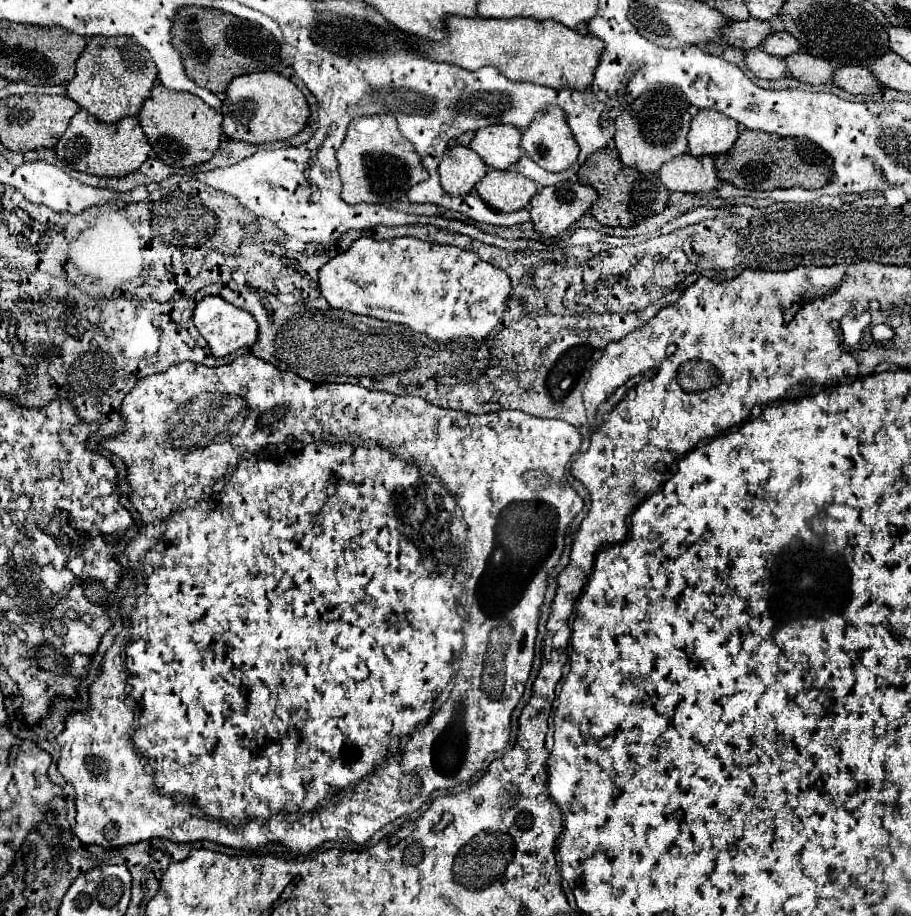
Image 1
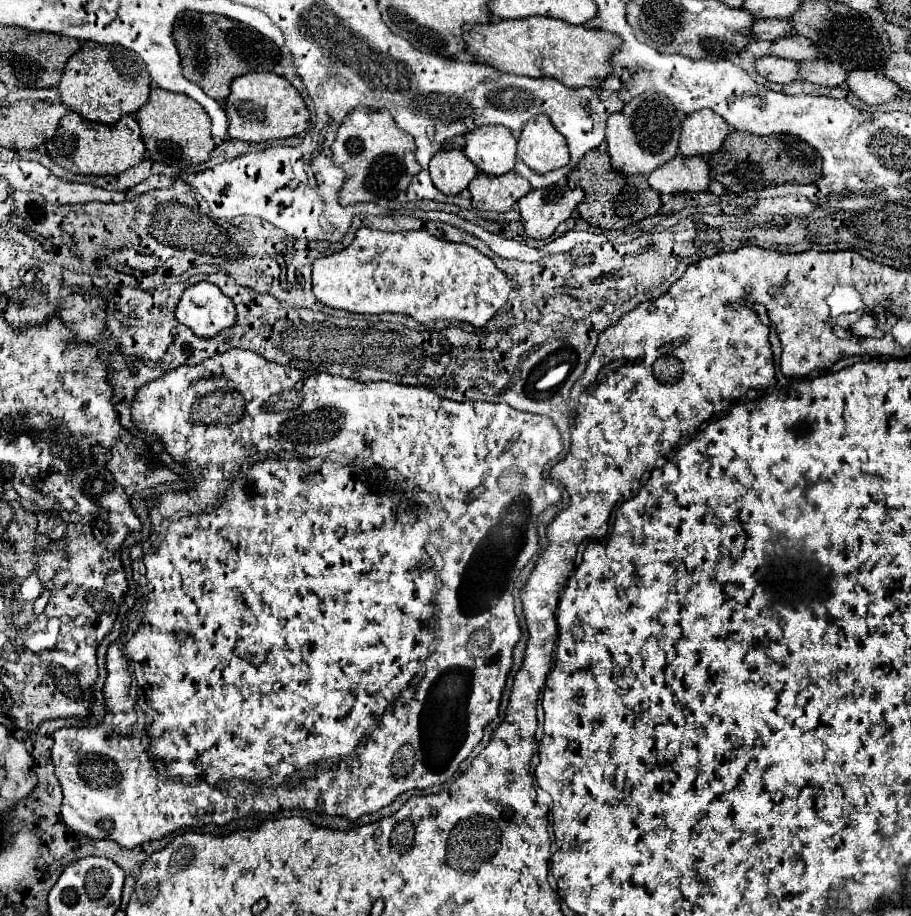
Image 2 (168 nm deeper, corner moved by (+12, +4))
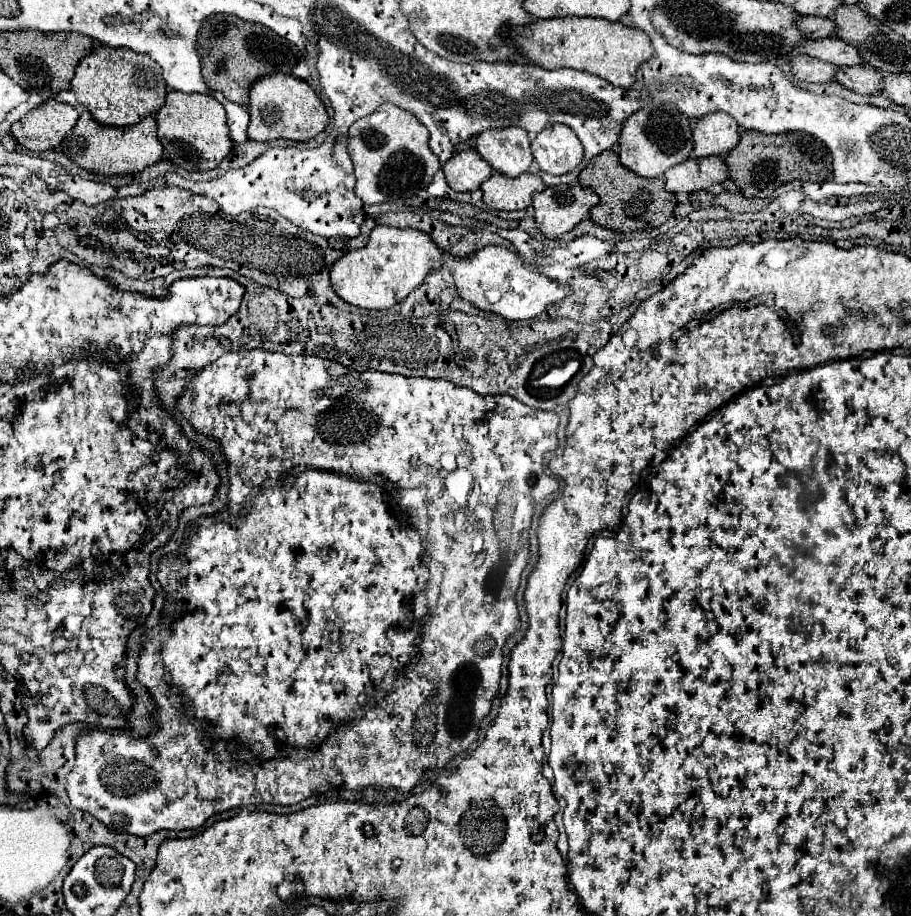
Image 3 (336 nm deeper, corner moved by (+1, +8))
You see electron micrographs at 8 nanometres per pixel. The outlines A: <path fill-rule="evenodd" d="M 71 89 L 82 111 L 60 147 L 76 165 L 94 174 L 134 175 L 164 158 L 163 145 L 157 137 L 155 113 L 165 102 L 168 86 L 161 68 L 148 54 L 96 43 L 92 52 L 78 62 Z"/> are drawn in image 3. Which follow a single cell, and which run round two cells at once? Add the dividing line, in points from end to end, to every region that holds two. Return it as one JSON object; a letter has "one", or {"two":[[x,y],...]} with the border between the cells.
{"A":{"two":[[82,109],[86,109],[99,122],[114,126],[135,124],[145,116],[154,116]]}}

